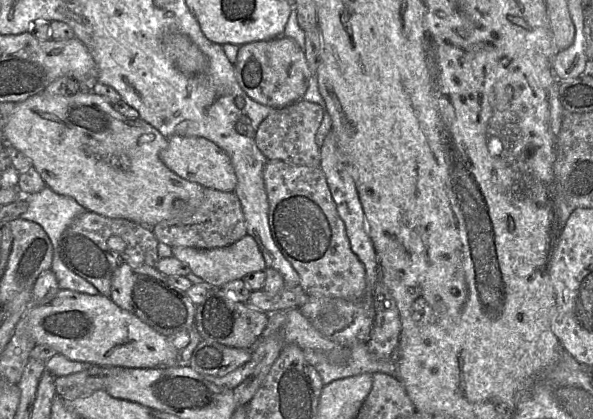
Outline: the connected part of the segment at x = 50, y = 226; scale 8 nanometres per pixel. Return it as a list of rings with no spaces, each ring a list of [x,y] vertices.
[[[48,186],[37,193],[25,195],[28,209],[19,218],[39,224],[53,245],[53,260],[50,270],[55,271],[59,261],[59,240],[72,223],[86,209],[75,199],[54,192]]]

